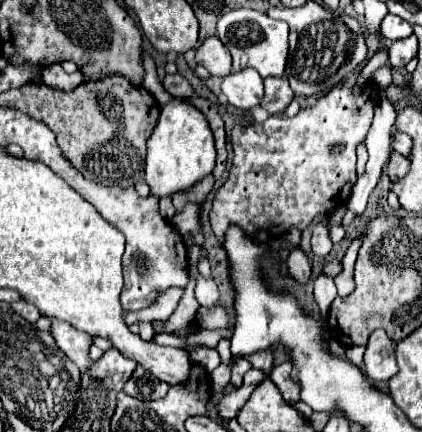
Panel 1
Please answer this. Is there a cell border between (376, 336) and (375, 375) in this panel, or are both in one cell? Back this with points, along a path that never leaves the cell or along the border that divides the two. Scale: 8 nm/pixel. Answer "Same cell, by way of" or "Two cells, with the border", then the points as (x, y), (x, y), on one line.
Same cell, by way of (370, 355)

